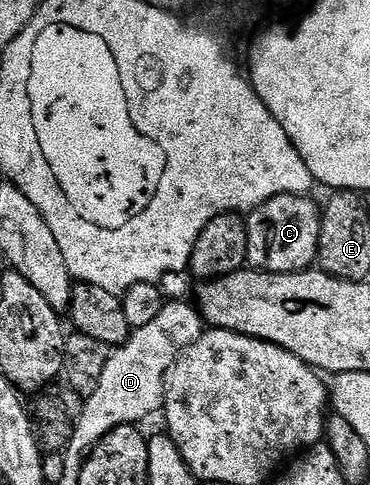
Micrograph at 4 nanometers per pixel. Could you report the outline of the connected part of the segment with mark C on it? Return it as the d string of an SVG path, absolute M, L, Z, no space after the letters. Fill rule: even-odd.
M276 195L271 197L271 201L248 212L247 263L250 268L286 275L296 271L308 271L317 263L322 208L318 204L316 207L311 200L309 195Z

